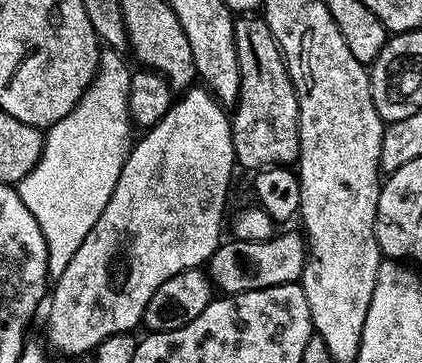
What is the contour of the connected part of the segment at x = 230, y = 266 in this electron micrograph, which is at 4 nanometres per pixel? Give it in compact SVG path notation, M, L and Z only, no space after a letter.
M279 232L262 242L226 239L219 244L208 262L208 276L215 288L223 294L260 291L264 287L293 285L301 282L306 266L308 242L301 232Z

